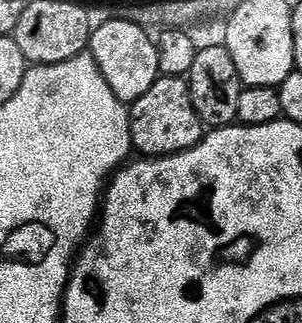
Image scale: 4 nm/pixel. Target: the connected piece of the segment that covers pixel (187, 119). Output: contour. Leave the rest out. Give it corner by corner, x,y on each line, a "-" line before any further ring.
163,77
143,95
143,99
128,106
129,130
133,140
133,149
142,158
166,157
187,151
201,142
206,126
201,124
199,115
195,115
195,103
191,103
191,91
185,77

